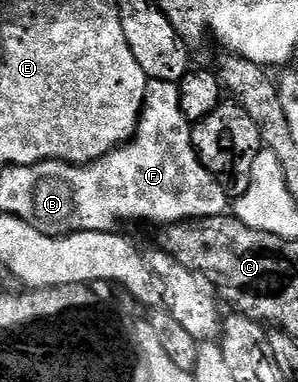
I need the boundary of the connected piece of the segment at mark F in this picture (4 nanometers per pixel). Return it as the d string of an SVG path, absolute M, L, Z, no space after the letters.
M153 79L148 84L136 134L127 143L93 163L48 161L48 173L54 171L58 179L76 179L80 209L74 217L80 231L115 232L123 219L175 225L225 214L230 207L228 194L200 164L192 144L192 129L193 124L182 113L179 86Z

